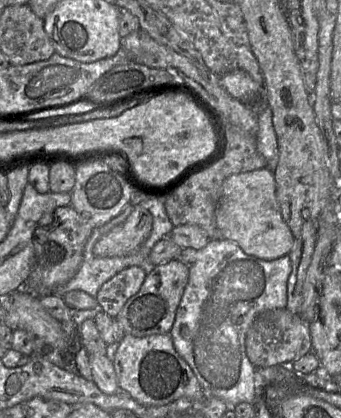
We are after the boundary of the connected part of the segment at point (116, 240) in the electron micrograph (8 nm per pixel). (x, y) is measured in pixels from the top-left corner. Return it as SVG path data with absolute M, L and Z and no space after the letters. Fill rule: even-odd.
M140 204L128 218L103 235L94 245L93 252L99 257L125 256L138 249L151 233L153 216Z

